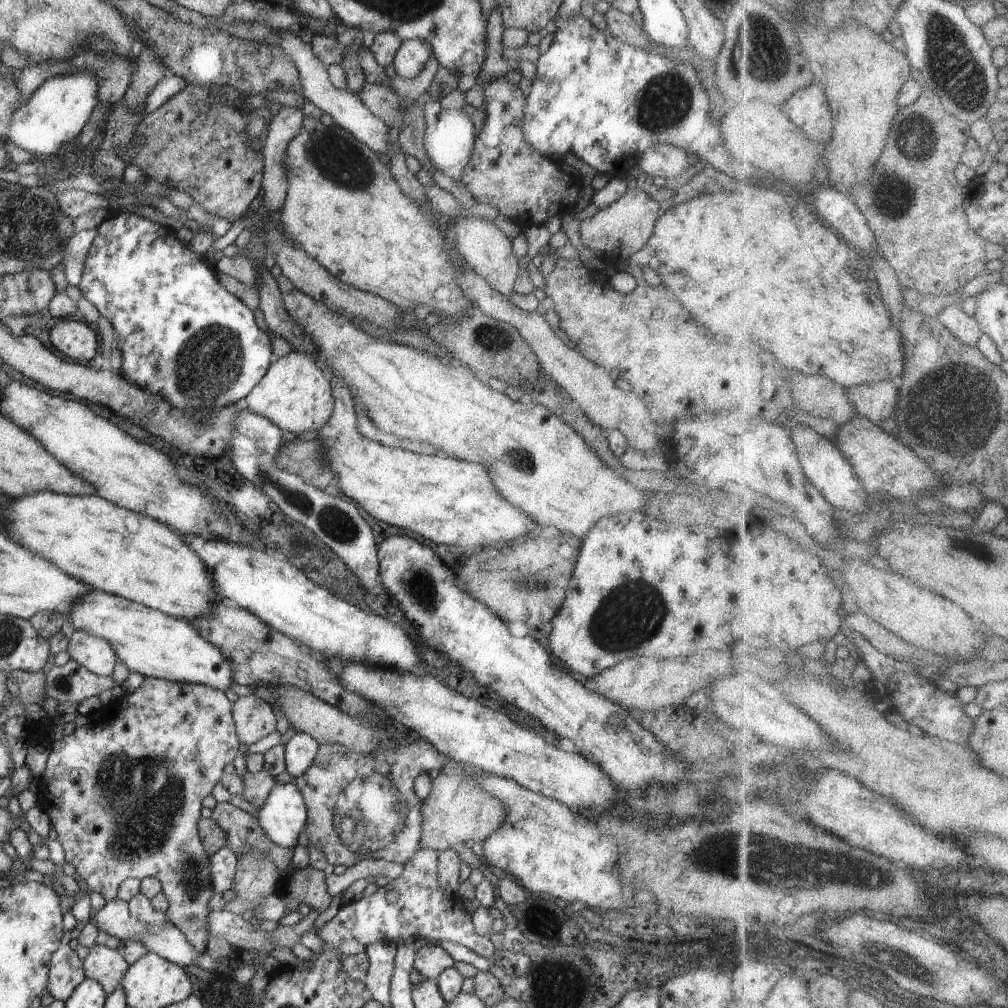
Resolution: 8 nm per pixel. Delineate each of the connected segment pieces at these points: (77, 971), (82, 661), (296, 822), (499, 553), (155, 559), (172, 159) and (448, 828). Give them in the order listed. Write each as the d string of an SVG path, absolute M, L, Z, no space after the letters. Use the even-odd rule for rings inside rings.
M61 944L53 953L49 962L49 979L47 988L53 998L60 1002L68 1000L74 989L87 976L83 962L76 953L73 944Z
M75 630L70 636L66 652L80 666L102 676L112 676L114 666L119 661L108 640L96 638L82 630Z
M295 782L276 784L272 792L269 792L266 802L257 808L256 817L258 819L258 824L260 824L266 834L276 842L278 846L283 848L296 847L300 838L300 832L302 832L304 826L306 826L308 813L303 796L300 794Z
M547 527L544 532L546 534L540 532L534 540L520 542L520 544L513 541L501 548L492 546L492 548L483 547L473 550L471 555L466 555L466 558L462 558L462 562L458 562L450 569L454 572L459 586L474 600L486 604L500 620L504 622L520 620L530 628L538 628L538 624L543 620L551 622L562 608L564 598L568 594L568 582L574 572L574 562L578 560L580 546L582 546L581 538L571 534L558 534L558 530L554 527Z
M36 492L36 494L28 494L28 496L22 496L22 498L11 498L12 502L4 508L4 533L12 542L18 542L22 546L26 546L28 550L40 554L42 558L46 558L48 562L52 562L56 568L60 568L62 572L70 574L72 578L88 584L93 590L101 590L105 593L111 595L118 595L120 598L125 598L130 600L130 602L136 602L136 604L142 604L146 608L151 608L162 612L162 614L167 614L172 618L186 619L186 620L196 620L196 618L208 618L214 614L214 606L216 606L216 600L218 599L214 595L214 580L212 580L212 572L206 568L206 564L200 560L200 556L182 540L182 536L178 531L175 531L167 524L162 521L158 522L155 518L151 516L144 516L143 514L138 514L137 512L132 512L132 510L126 510L125 508L120 508L112 502L100 498L98 495L92 494L92 496L70 496L66 494L56 494L52 492Z
M189 82L184 90L172 96L160 108L144 115L133 136L136 140L134 146L120 148L118 154L127 165L136 164L148 178L156 178L168 187L184 190L209 214L236 222L251 212L250 204L260 194L264 168L263 151L256 152L246 144L246 126L252 107L244 95L230 85L207 87Z
M448 759L444 764L444 770L432 778L431 791L422 800L424 804L420 808L420 814L422 814L420 849L442 852L452 849L458 842L484 841L506 820L506 806L498 798L482 790L474 782L474 778L468 776L470 771L474 770Z

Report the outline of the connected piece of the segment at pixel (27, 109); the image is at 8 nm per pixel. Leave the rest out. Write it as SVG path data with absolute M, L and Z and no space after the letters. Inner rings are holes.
M70 72L54 76L38 86L27 102L18 108L10 120L6 140L36 158L54 156L64 144L73 142L89 122L92 110L98 106L98 82L90 72Z

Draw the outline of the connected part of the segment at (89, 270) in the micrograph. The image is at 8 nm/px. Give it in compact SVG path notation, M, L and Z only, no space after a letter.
M122 212L109 213L97 230L98 236L94 238L89 248L78 287L82 291L82 296L96 306L100 316L108 318L108 321L112 324L117 347L122 354L122 365L117 370L118 374L124 380L128 380L130 384L146 390L148 394L160 394L162 398L166 398L178 410L192 410L194 412L194 410L214 408L214 406L222 408L222 406L228 406L228 404L243 404L250 390L264 378L266 370L268 370L274 359L270 333L262 331L257 326L254 320L256 311L250 310L238 297L228 292L220 284L217 270L206 262L204 256L198 256L196 252L192 252L188 248L186 243L178 240L175 234L176 230L165 227L160 223L152 222L146 217L137 214L122 214Z

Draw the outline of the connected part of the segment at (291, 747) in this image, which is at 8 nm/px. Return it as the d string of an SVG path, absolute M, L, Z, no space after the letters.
M296 733L285 748L285 769L293 779L300 778L314 762L319 744L310 734Z

